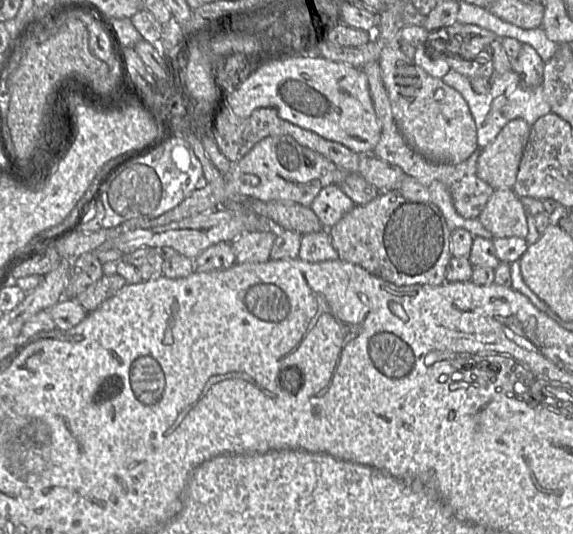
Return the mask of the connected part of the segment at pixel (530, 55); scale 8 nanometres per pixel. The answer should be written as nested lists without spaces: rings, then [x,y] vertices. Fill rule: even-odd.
[[[522,44],[516,57],[512,57],[512,71],[520,76],[522,85],[534,89],[541,85],[545,62],[529,44]]]

